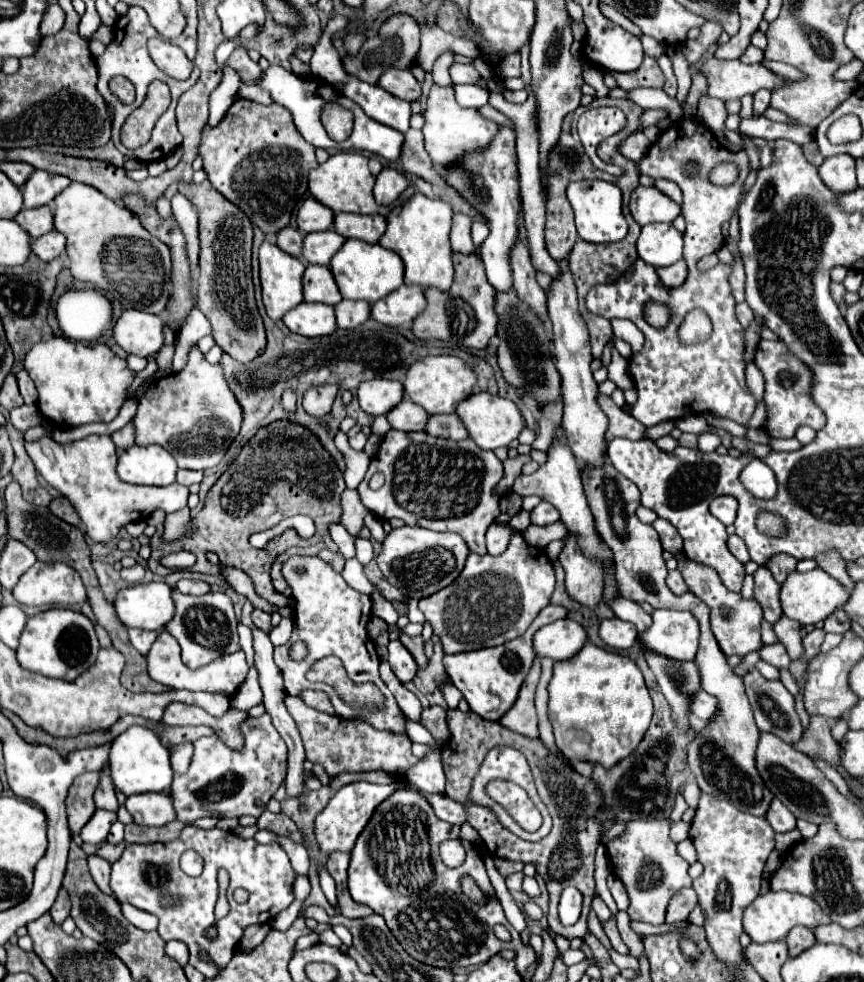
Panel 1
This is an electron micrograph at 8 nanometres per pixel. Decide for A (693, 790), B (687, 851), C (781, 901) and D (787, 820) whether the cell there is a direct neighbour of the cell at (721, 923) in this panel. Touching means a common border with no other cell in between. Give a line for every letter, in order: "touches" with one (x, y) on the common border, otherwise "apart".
A: touches (697, 800)
B: touches (694, 848)
C: touches (744, 911)
D: touches (770, 825)

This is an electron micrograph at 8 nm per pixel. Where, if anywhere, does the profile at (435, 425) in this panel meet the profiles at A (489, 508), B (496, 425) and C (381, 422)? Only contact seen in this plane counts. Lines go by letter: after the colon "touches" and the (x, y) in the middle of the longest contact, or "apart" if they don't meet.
A: touches (445, 437)
B: touches (463, 423)
C: apart

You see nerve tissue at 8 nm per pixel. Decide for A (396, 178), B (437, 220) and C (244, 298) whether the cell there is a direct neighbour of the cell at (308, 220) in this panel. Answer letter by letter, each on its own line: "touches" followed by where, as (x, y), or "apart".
A: apart
B: apart
C: apart

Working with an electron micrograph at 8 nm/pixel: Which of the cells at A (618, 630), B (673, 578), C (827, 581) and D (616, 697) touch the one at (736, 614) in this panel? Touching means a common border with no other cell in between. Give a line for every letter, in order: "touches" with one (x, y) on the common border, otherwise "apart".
A: apart
B: touches (683, 578)
C: apart
D: apart

